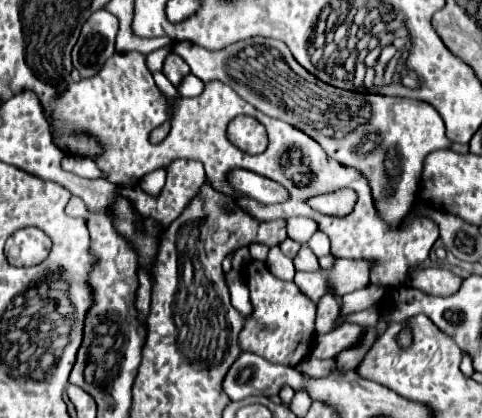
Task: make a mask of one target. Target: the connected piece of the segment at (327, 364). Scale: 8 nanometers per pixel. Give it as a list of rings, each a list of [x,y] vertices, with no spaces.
[[[305,356],[295,368],[307,378],[323,378],[323,376],[331,374],[331,370],[335,368],[335,362],[333,360],[317,360],[313,356]]]

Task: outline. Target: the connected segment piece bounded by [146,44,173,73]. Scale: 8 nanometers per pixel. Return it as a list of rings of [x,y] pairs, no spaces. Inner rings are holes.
[[[173,44],[158,49],[146,56],[146,64],[151,73],[162,70],[166,56],[173,51]]]

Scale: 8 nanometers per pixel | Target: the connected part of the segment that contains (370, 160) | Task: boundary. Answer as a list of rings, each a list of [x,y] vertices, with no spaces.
[[[251,38],[209,52],[189,42],[177,42],[175,52],[189,64],[191,72],[203,82],[221,80],[243,100],[271,118],[279,118],[323,146],[323,150],[345,166],[361,170],[373,190],[379,214],[397,226],[417,194],[423,160],[433,150],[453,148],[445,136],[439,112],[421,100],[349,92],[321,82],[295,62],[285,42]]]

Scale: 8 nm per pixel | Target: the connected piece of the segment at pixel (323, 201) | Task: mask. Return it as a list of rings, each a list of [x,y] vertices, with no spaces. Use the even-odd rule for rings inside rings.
[[[343,188],[331,194],[321,194],[308,200],[309,206],[323,214],[344,217],[355,206],[357,194],[351,188]]]

